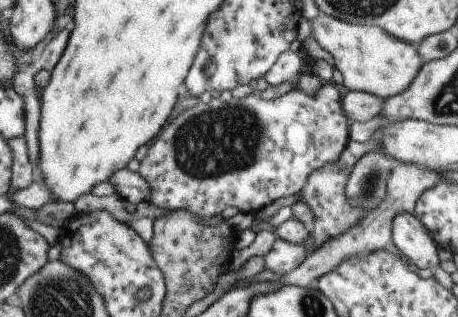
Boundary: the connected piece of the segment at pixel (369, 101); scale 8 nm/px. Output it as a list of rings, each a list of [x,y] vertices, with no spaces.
[[[349,91],[341,100],[341,107],[349,122],[367,122],[381,113],[386,99],[363,91]]]

